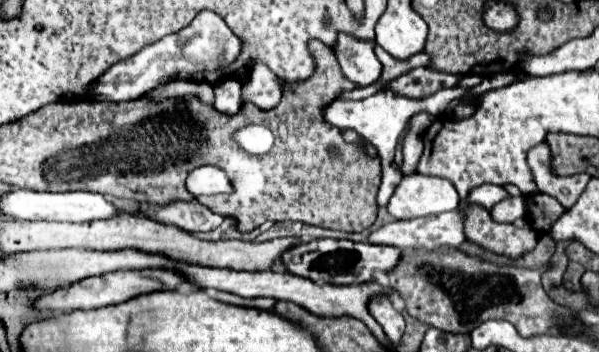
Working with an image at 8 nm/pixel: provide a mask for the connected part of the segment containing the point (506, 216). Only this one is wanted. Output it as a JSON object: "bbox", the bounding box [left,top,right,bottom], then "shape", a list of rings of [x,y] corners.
{"bbox":[490,195,527,223],"shape":[[[519,195],[519,197],[507,197],[503,201],[499,201],[490,211],[492,219],[499,223],[513,223],[519,217],[525,217],[527,213],[527,197]]]}

